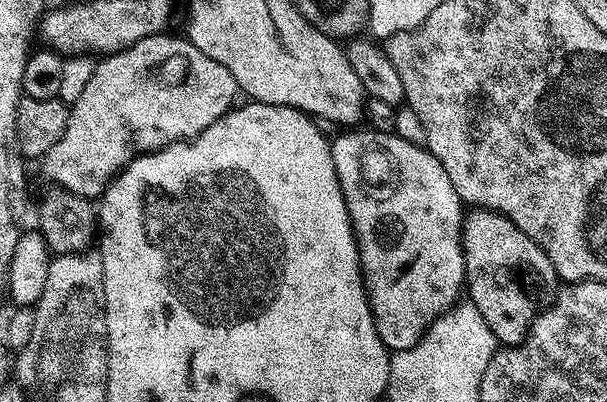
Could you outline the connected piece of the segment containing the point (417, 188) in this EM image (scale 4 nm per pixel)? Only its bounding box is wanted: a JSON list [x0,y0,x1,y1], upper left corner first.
[330,128,466,352]

